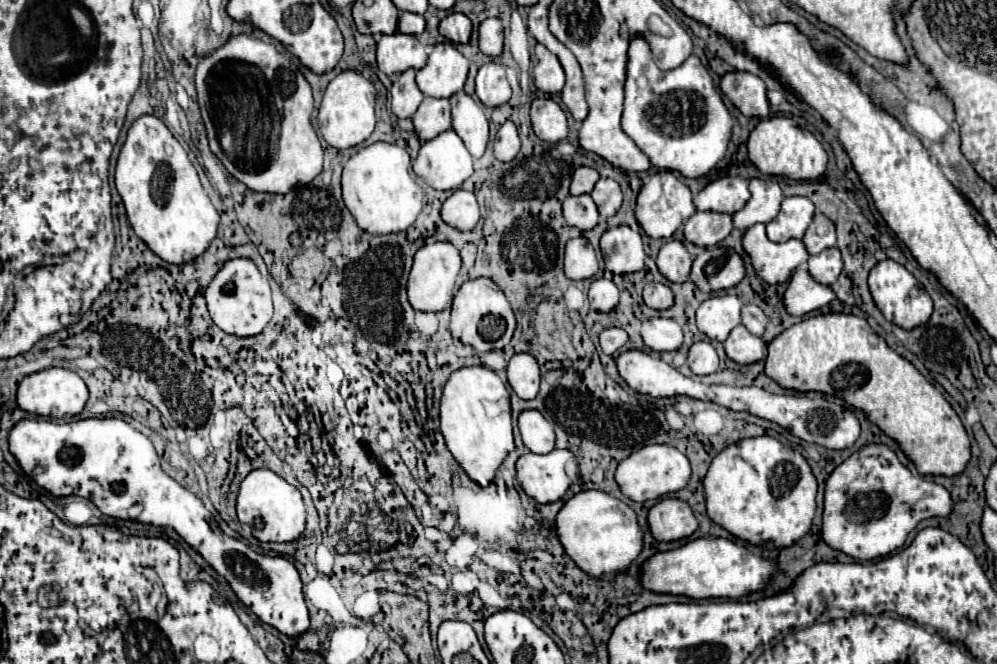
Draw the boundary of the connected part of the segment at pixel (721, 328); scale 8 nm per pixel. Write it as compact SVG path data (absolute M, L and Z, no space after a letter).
M718 295L704 301L696 311L698 329L712 341L724 341L740 325L742 301L736 295Z

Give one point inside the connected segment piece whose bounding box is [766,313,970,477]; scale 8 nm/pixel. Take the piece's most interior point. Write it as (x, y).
(838, 354)

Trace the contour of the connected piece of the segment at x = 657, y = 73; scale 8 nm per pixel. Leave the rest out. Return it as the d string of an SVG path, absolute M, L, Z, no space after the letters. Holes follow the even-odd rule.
M642 37L632 39L628 51L628 79L624 86L622 129L654 167L678 171L694 179L706 175L724 157L732 125L732 115L696 55L688 57L676 69L660 71L648 43ZM672 73L682 75L682 85L680 81L674 85Z

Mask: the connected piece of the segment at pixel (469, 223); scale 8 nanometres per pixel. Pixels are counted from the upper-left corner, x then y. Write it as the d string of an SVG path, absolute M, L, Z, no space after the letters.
M456 189L442 205L442 219L460 231L472 231L480 219L478 203L472 191Z

